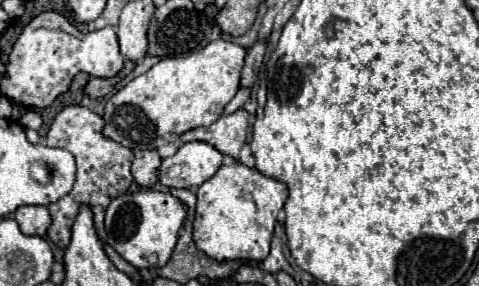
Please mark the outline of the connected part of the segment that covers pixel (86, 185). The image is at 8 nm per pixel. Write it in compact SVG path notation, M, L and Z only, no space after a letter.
M68 105L64 107L56 119L50 125L48 137L46 137L46 145L48 147L62 147L68 149L74 159L76 159L76 183L72 187L72 191L62 197L60 201L52 203L50 215L52 215L52 225L48 229L48 237L52 239L54 245L58 247L66 247L70 241L70 229L74 223L74 217L80 209L82 203L90 203L94 209L94 225L104 241L106 233L104 233L104 213L110 205L110 201L118 195L124 195L128 191L128 187L132 185L134 177L130 173L130 165L134 159L134 153L130 149L126 149L124 145L118 145L116 141L110 141L108 137L102 137L102 117L96 115L94 111L90 111L84 105Z

